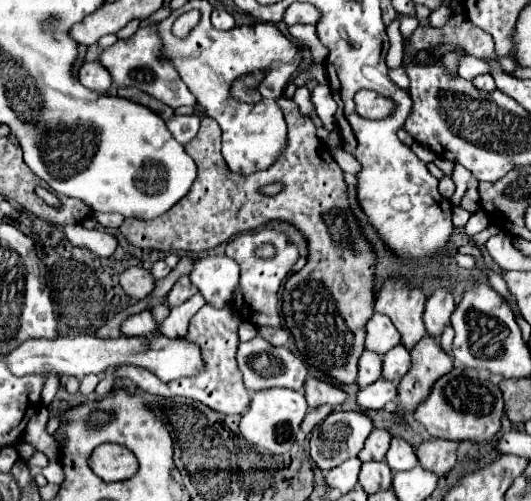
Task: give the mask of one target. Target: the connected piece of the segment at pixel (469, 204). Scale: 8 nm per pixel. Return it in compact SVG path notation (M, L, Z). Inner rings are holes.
M470 181L468 189L462 198L460 207L472 213L480 208L479 204L480 197L478 193L478 183L477 181Z

